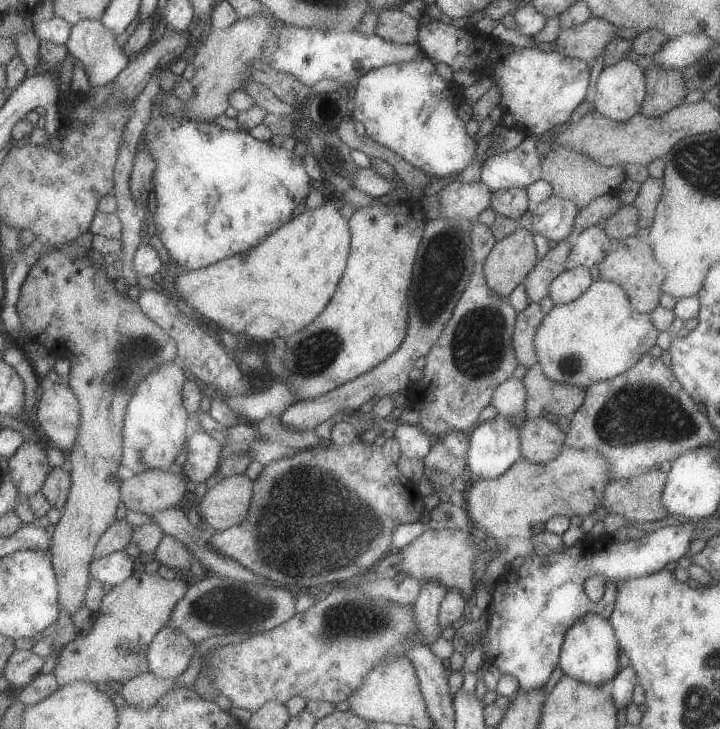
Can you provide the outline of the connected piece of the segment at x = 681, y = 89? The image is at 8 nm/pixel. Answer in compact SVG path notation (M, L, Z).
M651 67L645 71L646 97L639 114L649 118L663 116L681 106L689 94L684 86L686 70Z

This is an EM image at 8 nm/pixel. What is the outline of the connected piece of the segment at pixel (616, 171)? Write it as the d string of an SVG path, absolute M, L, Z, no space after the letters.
M552 149L541 160L541 180L552 186L553 195L570 200L576 207L584 209L596 198L605 195L619 196L621 185L627 175L622 165L602 167L583 152L578 153L569 149Z

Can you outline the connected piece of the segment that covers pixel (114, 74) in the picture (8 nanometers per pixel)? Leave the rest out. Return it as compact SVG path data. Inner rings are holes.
M85 19L74 25L67 46L69 53L84 64L91 85L107 86L116 81L132 60L132 56L128 55L124 46L118 42L118 34L110 31L108 26L98 19Z

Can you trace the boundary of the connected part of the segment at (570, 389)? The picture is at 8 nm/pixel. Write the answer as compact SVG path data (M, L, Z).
M538 363L528 369L523 384L528 398L526 415L569 418L583 406L586 398L586 390L581 387L550 381Z

